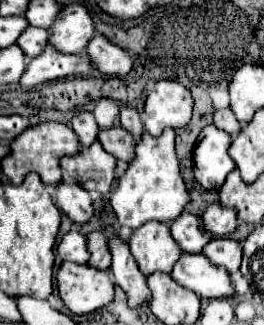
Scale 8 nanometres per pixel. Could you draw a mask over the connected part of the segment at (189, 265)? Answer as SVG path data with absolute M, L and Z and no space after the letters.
M181 254L171 278L201 298L229 298L235 294L229 272L223 266L213 266L203 254Z

